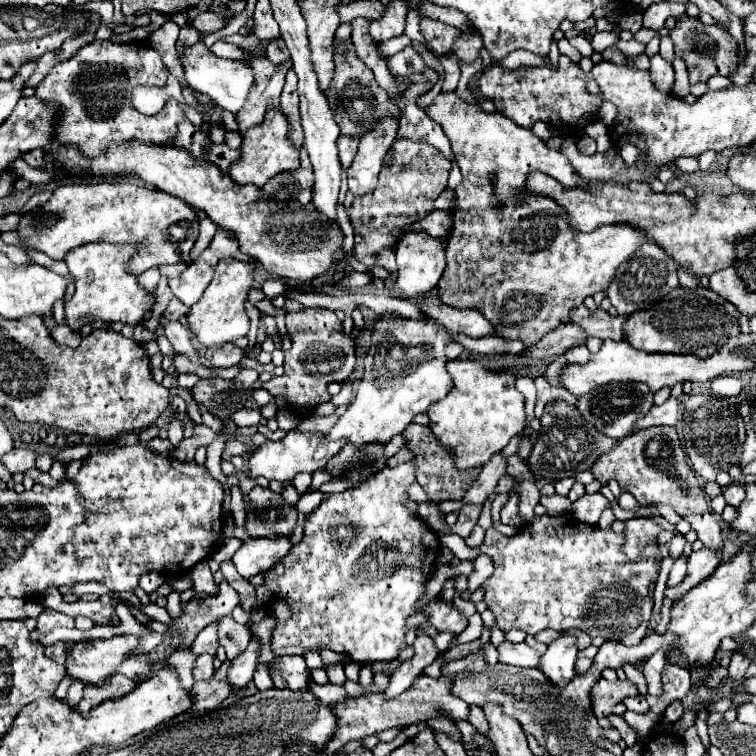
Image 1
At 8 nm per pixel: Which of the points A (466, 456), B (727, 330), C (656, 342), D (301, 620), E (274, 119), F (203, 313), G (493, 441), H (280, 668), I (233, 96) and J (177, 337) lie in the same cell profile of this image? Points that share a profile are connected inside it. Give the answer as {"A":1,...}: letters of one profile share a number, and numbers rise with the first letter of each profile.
{"A":1,"B":2,"C":2,"D":3,"E":4,"F":5,"G":1,"H":6,"I":7,"J":8}

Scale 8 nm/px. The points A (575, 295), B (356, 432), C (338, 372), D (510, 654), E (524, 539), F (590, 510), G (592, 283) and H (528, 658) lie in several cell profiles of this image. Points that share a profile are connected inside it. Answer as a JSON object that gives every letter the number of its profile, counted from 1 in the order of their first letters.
{"A":1,"B":2,"C":3,"D":4,"E":5,"F":6,"G":1,"H":4}

